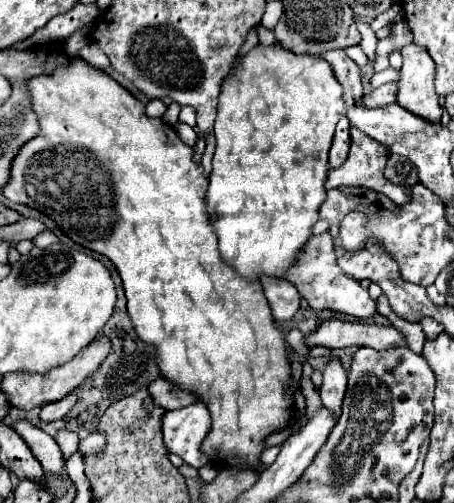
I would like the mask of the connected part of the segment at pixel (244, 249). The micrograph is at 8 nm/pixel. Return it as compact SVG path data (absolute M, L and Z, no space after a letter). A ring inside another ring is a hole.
M256 44L248 54L244 54L230 68L230 74L220 84L218 114L216 114L216 124L214 124L216 150L214 150L214 158L212 158L212 174L210 174L210 188L206 192L206 200L208 200L208 212L212 216L214 232L218 236L218 250L220 250L222 258L232 268L236 268L242 276L246 276L250 280L258 280L262 274L284 278L284 272L296 262L296 256L298 256L300 248L312 236L314 222L318 222L318 208L326 200L324 182L326 182L326 172L328 172L328 150L332 146L334 128L336 128L338 120L344 114L346 114L346 108L344 108L344 100L342 100L342 86L336 80L336 74L332 70L332 66L320 56L294 54L290 50L284 50L280 44L272 44L272 46Z

